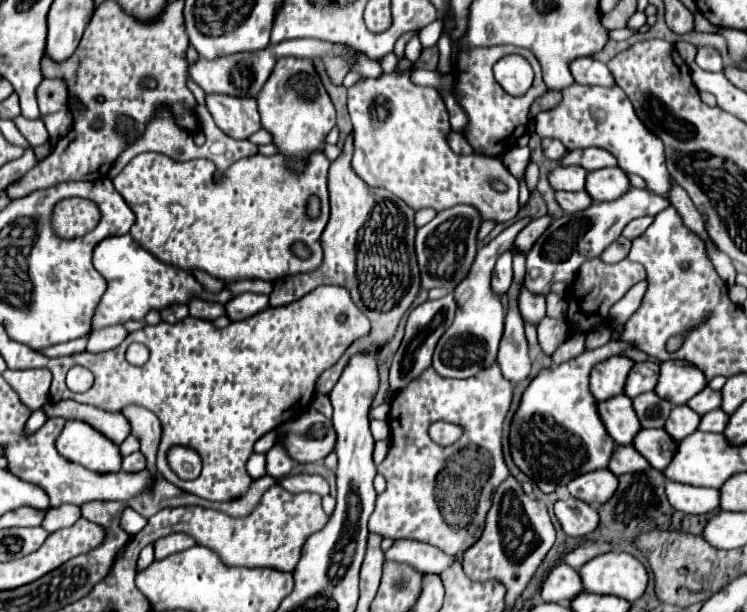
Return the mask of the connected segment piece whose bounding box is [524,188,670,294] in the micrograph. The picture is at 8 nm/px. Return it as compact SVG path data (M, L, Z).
M630 188L626 194L612 202L592 202L586 210L576 214L564 214L554 220L548 230L540 236L536 246L526 256L526 280L524 284L534 294L548 294L550 286L558 280L574 278L584 264L584 260L596 258L622 234L624 226L640 216L656 216L670 202L666 198L658 198L650 194L646 188Z

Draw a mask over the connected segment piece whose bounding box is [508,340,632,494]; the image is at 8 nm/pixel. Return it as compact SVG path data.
M612 340L606 346L584 352L556 368L544 368L522 392L522 400L514 412L508 434L510 454L514 464L544 494L554 492L558 486L566 486L580 474L608 466L616 444L612 438L608 438L608 432L596 412L598 402L590 394L588 376L600 360L620 354L626 348L632 346L620 340Z

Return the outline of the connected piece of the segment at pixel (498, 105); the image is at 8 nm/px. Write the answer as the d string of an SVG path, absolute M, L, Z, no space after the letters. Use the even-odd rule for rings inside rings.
M495 46L482 48L462 48L458 52L458 58L454 60L452 66L452 76L454 76L454 88L452 94L456 98L456 102L462 106L462 110L468 116L468 124L464 126L462 134L468 140L468 144L474 148L476 154L482 156L502 156L504 152L508 152L516 140L526 132L526 124L528 124L528 106L540 96L544 94L544 90L548 90L542 82L542 72L540 72L540 64L534 58L532 52L524 50L524 48L516 48L516 46ZM506 54L520 54L524 56L534 70L534 84L530 86L530 90L524 96L510 96L496 80L492 74L492 66L496 64L496 60L500 60Z

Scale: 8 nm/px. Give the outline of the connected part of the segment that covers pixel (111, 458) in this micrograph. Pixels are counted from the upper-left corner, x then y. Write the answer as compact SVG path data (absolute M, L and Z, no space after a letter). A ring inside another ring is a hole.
M68 420L56 440L57 451L70 462L106 474L122 470L120 448L88 422Z

